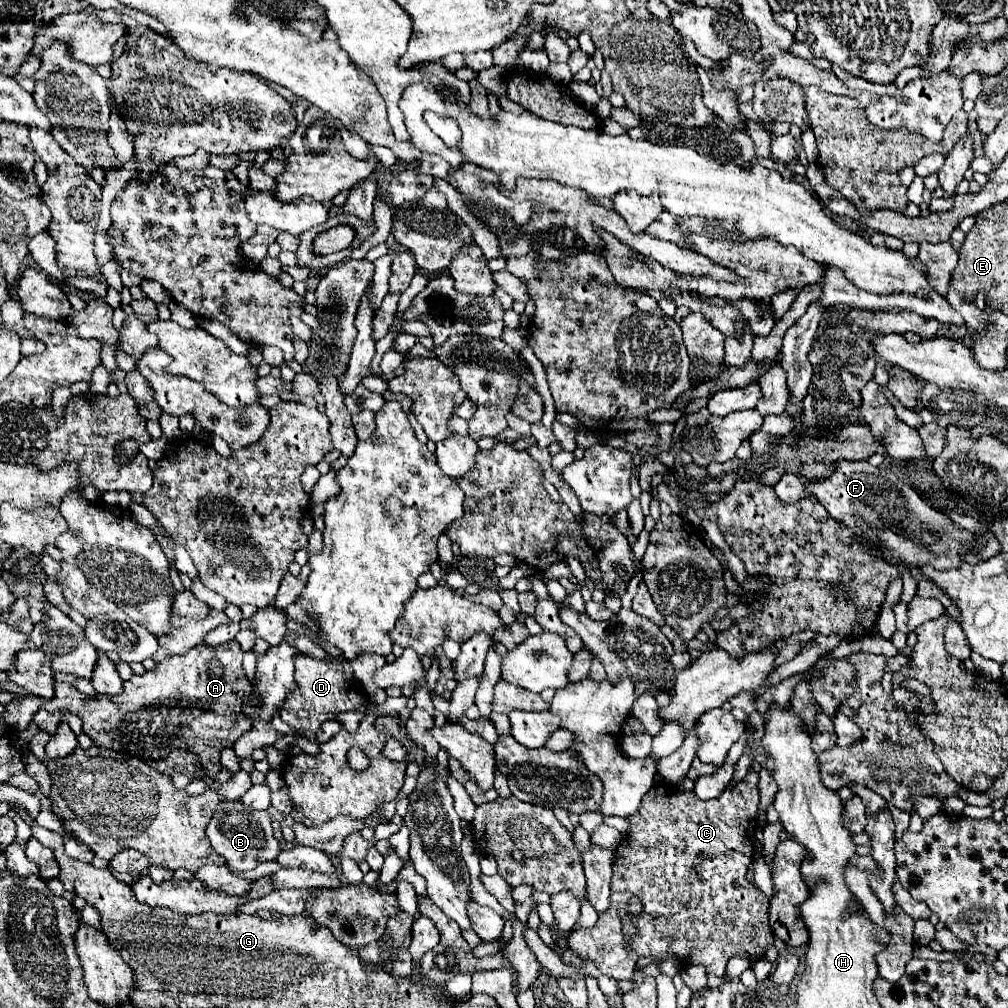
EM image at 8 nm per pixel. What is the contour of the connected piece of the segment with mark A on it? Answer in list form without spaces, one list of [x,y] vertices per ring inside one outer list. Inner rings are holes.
[[[237,641],[223,643],[219,647],[199,645],[185,655],[173,655],[157,663],[155,671],[145,675],[133,675],[125,681],[123,691],[115,697],[85,697],[75,687],[55,683],[55,697],[25,697],[5,705],[5,723],[15,731],[23,731],[39,709],[50,713],[71,711],[81,717],[83,731],[93,739],[97,747],[125,751],[135,757],[161,759],[173,749],[187,749],[195,753],[203,767],[213,777],[221,763],[219,753],[251,729],[251,721],[243,717],[241,707],[251,695],[251,683],[241,667],[243,649]],[[151,683],[151,685],[149,685]]]

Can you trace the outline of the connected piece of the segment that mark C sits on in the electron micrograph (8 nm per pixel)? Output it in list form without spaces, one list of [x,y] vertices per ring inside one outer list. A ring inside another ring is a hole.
[[[747,773],[741,783],[727,787],[711,801],[701,801],[693,791],[681,791],[675,785],[653,785],[643,797],[639,811],[629,817],[631,831],[621,839],[615,851],[611,907],[599,915],[595,927],[573,931],[567,945],[581,959],[595,963],[603,975],[613,979],[631,979],[639,957],[679,959],[681,965],[703,965],[707,973],[715,973],[717,977],[725,975],[725,965],[731,957],[743,957],[749,963],[765,957],[765,951],[775,945],[767,919],[769,897],[747,879],[747,869],[753,863],[755,851],[753,829],[757,825],[759,809],[757,781],[757,773]],[[633,897],[643,905],[639,915],[631,915],[629,911]],[[621,911],[625,911],[637,927],[637,933],[631,939],[623,935]]]

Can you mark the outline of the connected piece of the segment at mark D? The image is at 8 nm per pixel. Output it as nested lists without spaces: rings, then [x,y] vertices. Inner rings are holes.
[[[299,655],[295,659],[295,679],[299,683],[299,689],[293,691],[281,709],[281,719],[295,731],[313,731],[325,723],[337,719],[341,711],[359,709],[367,703],[365,695],[359,691],[349,691],[349,683],[343,677],[343,673],[333,665],[315,665],[317,661],[305,655]]]

